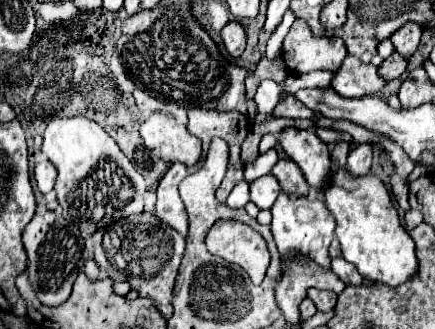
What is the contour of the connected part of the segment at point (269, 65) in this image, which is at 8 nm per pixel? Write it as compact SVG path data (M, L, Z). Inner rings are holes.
M277 55L275 59L267 59L267 57L261 57L261 61L257 63L257 69L245 79L245 85L247 85L247 97L253 97L259 83L264 79L271 79L276 83L279 83L289 75L281 55Z

